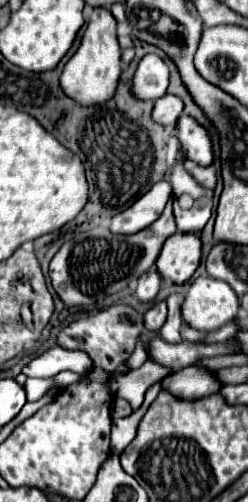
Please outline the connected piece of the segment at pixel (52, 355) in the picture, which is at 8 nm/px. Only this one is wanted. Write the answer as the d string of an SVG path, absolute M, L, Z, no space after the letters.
M54 346L48 352L34 358L28 366L24 366L22 374L32 378L46 378L58 374L62 370L70 370L83 374L92 367L92 360L88 354L80 350L66 350L62 346Z

